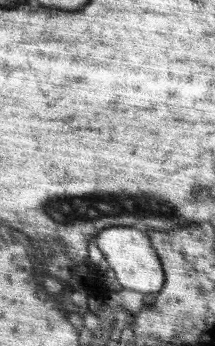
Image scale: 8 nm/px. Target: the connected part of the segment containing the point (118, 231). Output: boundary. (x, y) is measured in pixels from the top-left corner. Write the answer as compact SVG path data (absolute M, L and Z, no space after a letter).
M114 226L114 228L101 230L95 236L94 242L104 255L104 260L114 270L114 276L123 289L151 295L162 290L166 275L160 257L154 250L146 232L142 232L138 228L128 228L128 226Z

